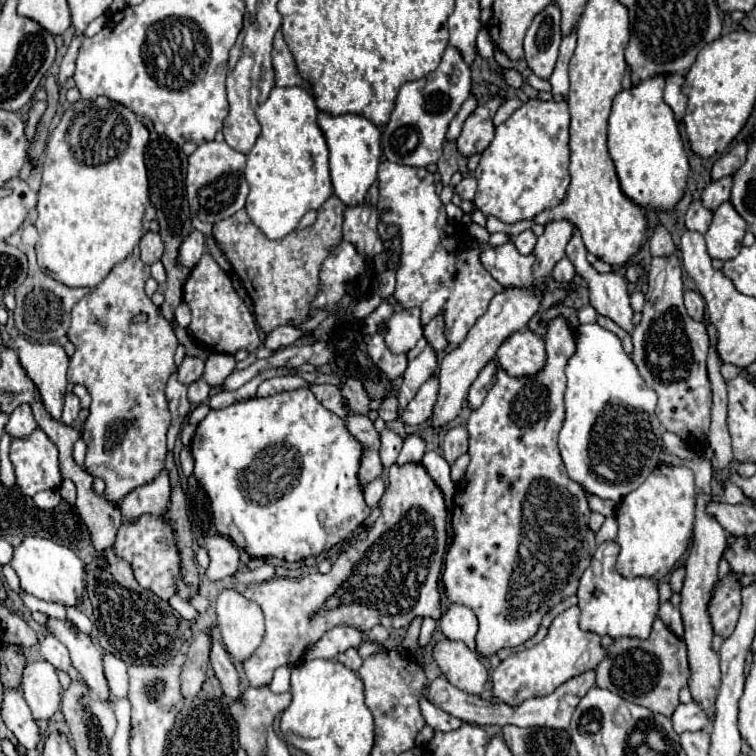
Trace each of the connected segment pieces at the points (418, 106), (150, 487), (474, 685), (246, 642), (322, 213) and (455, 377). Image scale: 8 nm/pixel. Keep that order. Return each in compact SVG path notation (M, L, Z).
M447 45L443 59L435 71L431 71L423 79L405 83L401 87L399 101L395 101L389 125L383 127L381 147L385 157L391 163L409 167L425 167L429 163L437 163L443 151L447 125L451 123L463 101L469 97L469 93L471 93L469 65L463 61L461 53L453 45Z
M163 469L159 477L155 477L155 481L139 489L133 489L127 497L123 497L119 505L123 517L129 521L135 521L143 513L153 513L153 515L163 513L169 505L169 491L171 491L169 473L167 469Z
M437 641L433 647L433 659L451 685L465 693L481 695L487 681L487 669L463 641Z
M225 589L217 597L217 627L227 651L243 661L263 639L263 611L243 593Z
M331 195L319 209L317 221L311 227L295 229L283 239L271 241L267 239L247 217L245 209L235 213L229 219L217 221L213 225L213 235L221 251L225 253L229 263L233 265L241 285L253 301L253 311L263 333L273 331L287 321L295 325L307 321L307 311L311 299L317 295L319 267L329 253L331 245L341 241L341 225L343 225L343 209L345 205L337 195Z
M505 287L501 293L497 293L491 299L487 311L471 327L465 341L457 349L447 353L439 365L439 399L437 399L435 411L433 411L433 425L445 425L459 415L461 405L467 397L467 391L469 391L471 383L477 379L477 375L481 373L481 369L495 357L499 345L511 333L527 327L529 319L537 313L539 305L541 305L541 297L539 297L539 293L535 293L535 289L507 289Z

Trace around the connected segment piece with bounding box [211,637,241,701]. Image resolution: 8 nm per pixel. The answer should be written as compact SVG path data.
M213 637L213 647L211 647L211 665L215 669L215 675L221 683L223 695L229 701L239 701L241 697L241 681L239 681L239 673L235 669L235 665L231 663L223 643L219 643L217 637Z

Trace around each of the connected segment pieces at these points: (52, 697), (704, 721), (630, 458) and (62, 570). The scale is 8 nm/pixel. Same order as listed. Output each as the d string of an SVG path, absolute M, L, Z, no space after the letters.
M47 661L27 663L21 683L23 695L37 721L47 721L61 705L61 685L57 671Z
M687 703L687 705L679 705L671 717L673 721L673 729L675 733L683 733L683 731L703 731L711 725L711 717L707 717L707 713L703 713L703 709L699 709L699 705Z
M597 323L577 327L577 351L569 359L565 373L567 373L567 391L565 391L567 417L559 433L559 449L567 473L573 481L577 481L585 489L585 493L619 503L623 497L627 497L627 493L637 489L647 479L647 475L659 465L663 431L655 415L657 393L645 385L635 363L623 351L621 341L611 331L599 327Z
M27 537L15 547L11 567L19 575L21 589L35 595L37 599L57 603L63 607L79 607L83 603L83 561L69 547L57 545L55 541L43 537Z

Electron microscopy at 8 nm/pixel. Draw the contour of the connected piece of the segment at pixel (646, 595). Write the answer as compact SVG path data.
M605 541L603 545L597 547L591 565L587 567L587 571L583 573L583 577L579 579L579 589L577 589L577 597L579 597L579 609L581 609L581 629L583 631L593 631L597 635L609 635L611 639L617 637L637 637L637 639L647 639L651 633L651 625L657 617L659 611L659 595L657 595L657 581L655 579L647 579L647 577L635 577L635 579L625 579L623 575L617 573L615 569L615 561L617 561L617 553L619 553L619 545L615 541Z

